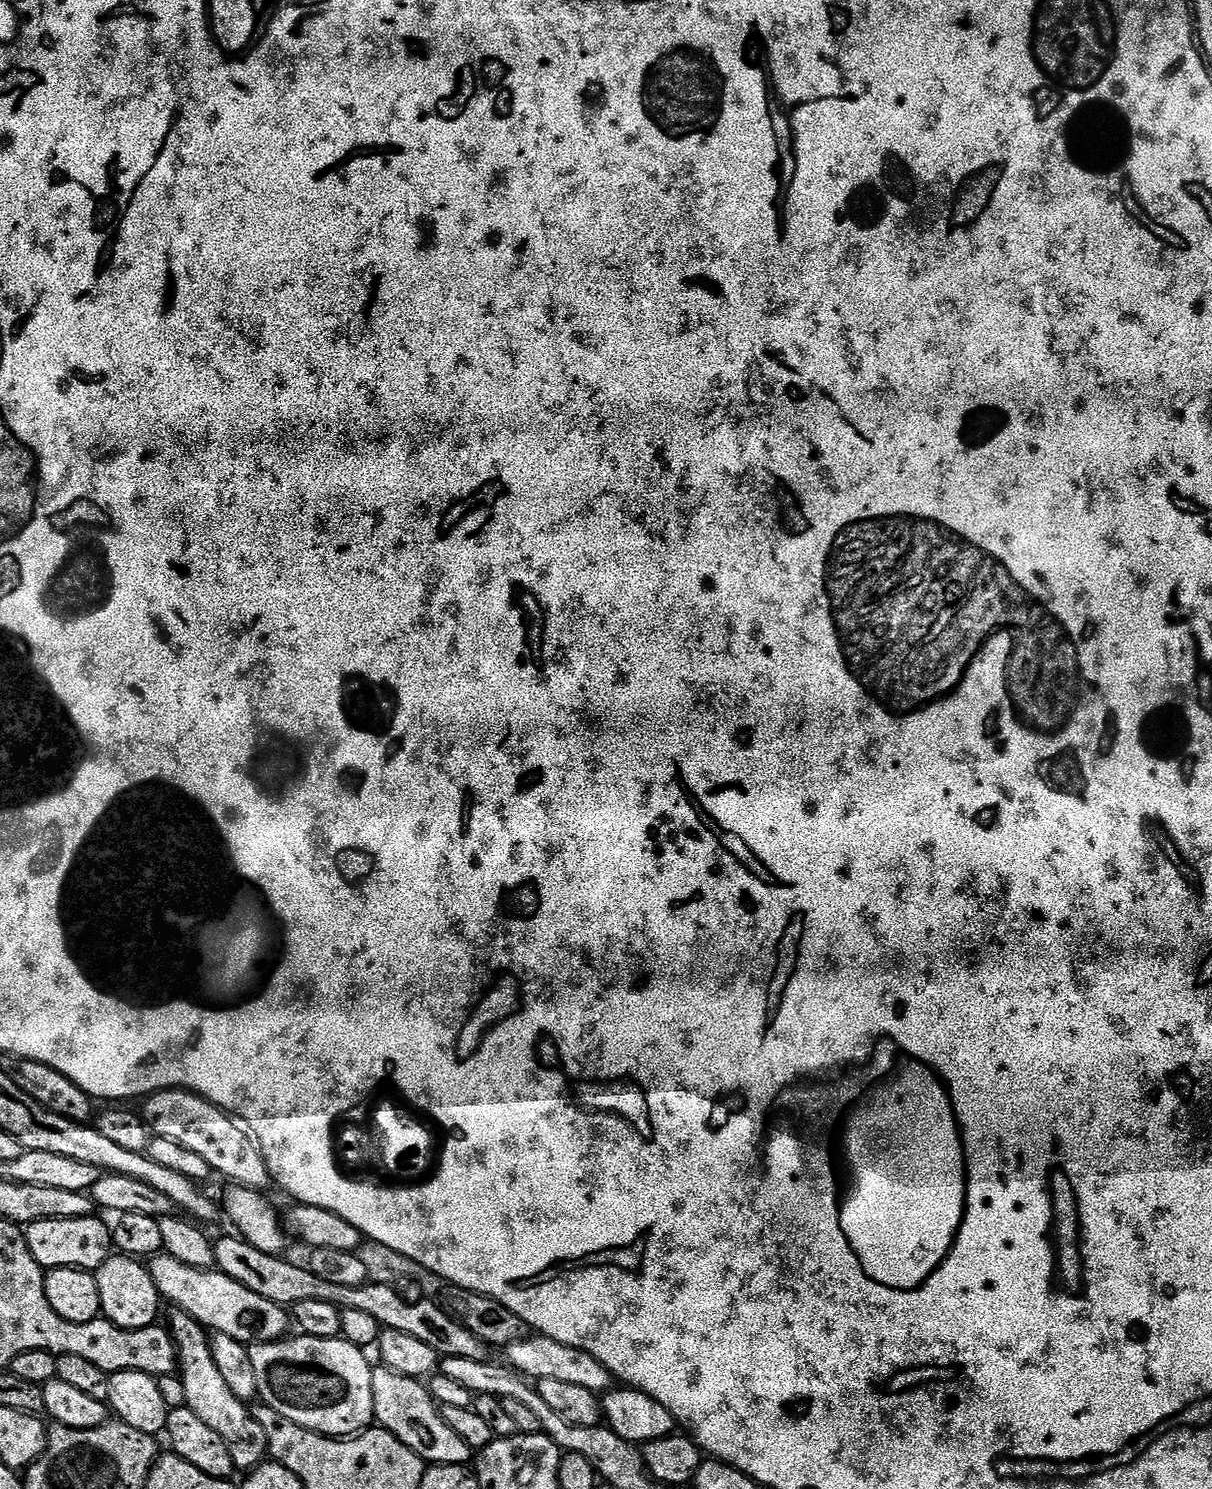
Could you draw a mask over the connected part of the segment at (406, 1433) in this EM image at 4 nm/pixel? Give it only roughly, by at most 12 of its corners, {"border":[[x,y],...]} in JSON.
{"border":[[378,1366],[374,1418],[425,1463],[473,1449],[419,1379]]}

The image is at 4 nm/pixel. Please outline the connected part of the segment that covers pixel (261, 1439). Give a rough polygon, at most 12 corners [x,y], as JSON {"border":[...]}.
{"border":[[173,1311],[186,1407],[237,1470],[268,1456],[266,1430],[226,1386],[208,1329]]}

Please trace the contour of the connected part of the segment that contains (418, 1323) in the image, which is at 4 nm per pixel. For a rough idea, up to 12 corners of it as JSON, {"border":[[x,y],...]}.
{"border":[[239,1235],[215,1241],[216,1268],[270,1302],[362,1310],[441,1357],[486,1345],[432,1298],[318,1278]]}

